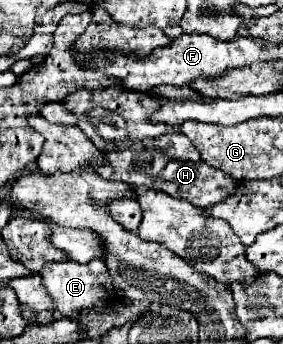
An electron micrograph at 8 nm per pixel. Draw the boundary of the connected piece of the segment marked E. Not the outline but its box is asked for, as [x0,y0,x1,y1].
[39,259,113,317]

